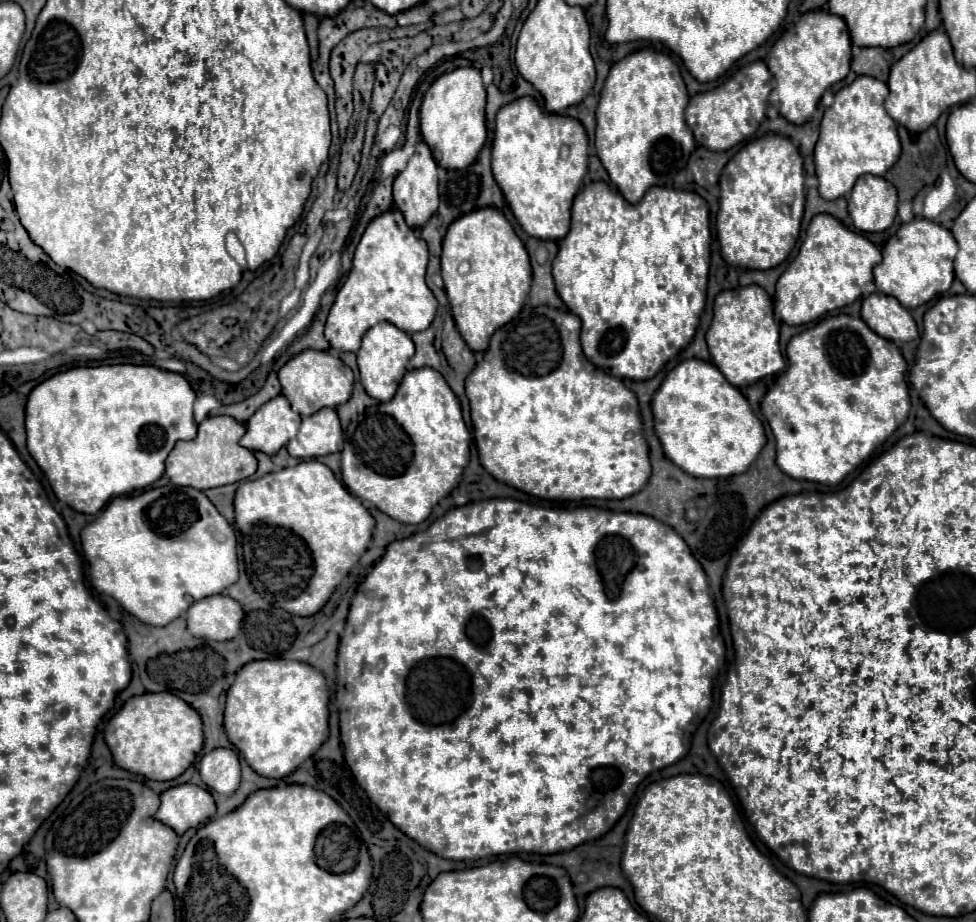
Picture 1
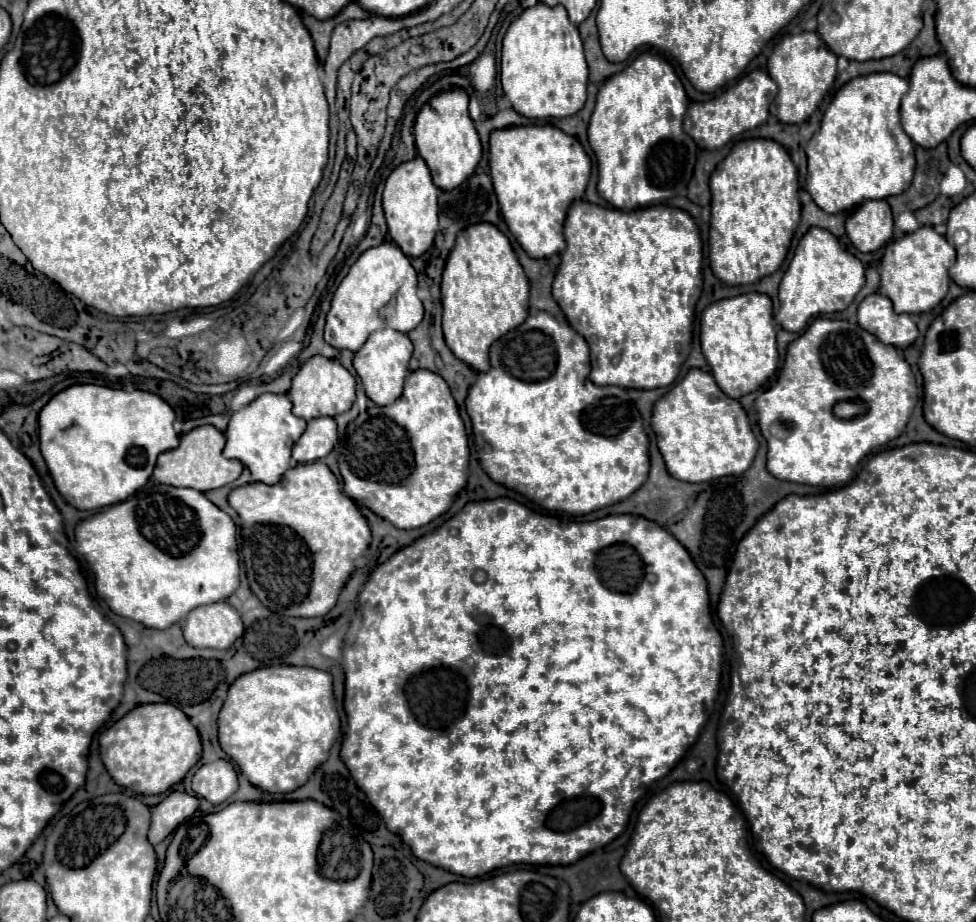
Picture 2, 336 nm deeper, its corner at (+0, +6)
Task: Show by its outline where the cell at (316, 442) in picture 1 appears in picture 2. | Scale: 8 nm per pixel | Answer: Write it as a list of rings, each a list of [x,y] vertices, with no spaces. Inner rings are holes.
[[[314,418],[312,422],[308,422],[306,432],[292,448],[292,458],[296,462],[320,460],[328,456],[337,443],[337,424],[334,418]]]

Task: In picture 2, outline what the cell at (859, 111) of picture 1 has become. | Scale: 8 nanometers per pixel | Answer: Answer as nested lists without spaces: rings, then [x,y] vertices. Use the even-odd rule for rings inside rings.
[[[892,72],[858,76],[840,88],[840,92],[834,96],[828,110],[824,112],[818,134],[812,136],[805,149],[808,169],[806,190],[810,192],[818,208],[828,214],[838,214],[852,210],[866,200],[884,200],[910,188],[916,168],[914,142],[908,138],[900,124],[900,100],[908,92],[908,88],[908,80]]]

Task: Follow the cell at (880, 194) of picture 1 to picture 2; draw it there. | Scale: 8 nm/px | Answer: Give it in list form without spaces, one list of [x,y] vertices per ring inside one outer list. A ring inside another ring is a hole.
[[[864,202],[846,220],[848,240],[860,252],[876,252],[893,236],[894,218],[888,202]]]

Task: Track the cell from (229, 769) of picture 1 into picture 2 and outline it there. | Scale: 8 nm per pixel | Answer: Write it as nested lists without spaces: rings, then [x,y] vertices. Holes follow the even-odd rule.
[[[226,760],[200,766],[192,778],[192,790],[196,796],[206,798],[212,806],[226,802],[238,790],[238,776],[234,766]]]

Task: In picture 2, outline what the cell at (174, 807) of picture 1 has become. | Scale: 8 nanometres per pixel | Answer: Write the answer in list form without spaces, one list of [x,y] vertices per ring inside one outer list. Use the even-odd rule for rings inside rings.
[[[186,792],[168,794],[158,806],[152,808],[152,822],[148,832],[148,842],[152,846],[160,844],[168,834],[176,830],[186,818],[190,818],[198,810],[198,798]]]

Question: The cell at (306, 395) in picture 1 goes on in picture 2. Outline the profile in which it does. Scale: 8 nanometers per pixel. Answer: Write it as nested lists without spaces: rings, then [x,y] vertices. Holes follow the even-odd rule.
[[[312,356],[308,362],[304,362],[298,370],[298,374],[292,378],[292,388],[288,392],[288,398],[294,404],[294,414],[304,420],[312,420],[318,416],[338,416],[356,400],[356,378],[340,364],[340,360],[330,360],[324,356]]]

